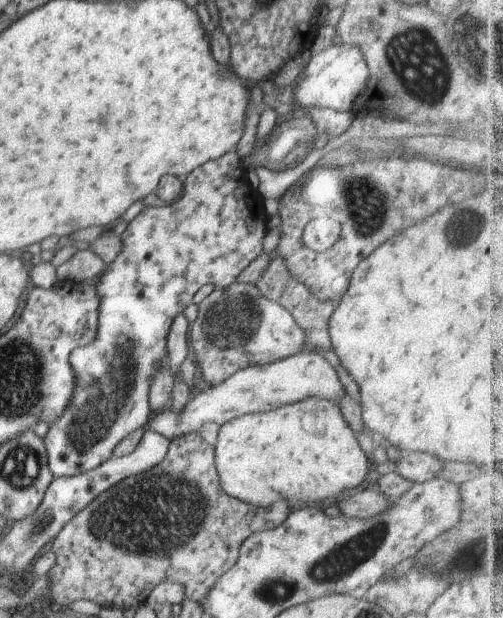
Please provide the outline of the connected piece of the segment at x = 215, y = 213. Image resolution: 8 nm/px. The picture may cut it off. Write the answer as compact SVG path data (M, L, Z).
M237 151L227 152L219 159L208 161L206 164L200 165L187 175L185 183L183 183L183 195L174 202L163 205L163 207L148 206L143 208L140 213L127 224L127 228L120 236L121 245L123 248L114 257L112 262L106 264L106 269L101 273L95 282L94 288L99 296L100 304L98 307L98 322L96 325L96 338L85 346L75 348L69 354L69 363L76 375L76 384L74 385L73 395L68 403L68 406L63 410L63 413L49 424L49 430L42 439L44 441L46 452L48 455L48 466L54 477L61 476L76 476L83 472L91 471L104 461L107 461L113 455L116 445L131 433L138 429L146 429L149 420L151 419L151 409L148 397L150 396L150 385L152 379L161 370L169 370L169 352L167 336L173 323L173 318L183 312L183 310L192 303L193 295L199 291L206 283L213 283L215 288L227 288L229 284L236 281L236 277L243 271L251 261L263 249L263 238L267 231L266 214L264 207L259 200L261 195L257 190L254 190L249 185L247 177L247 169L242 165L241 160L237 157Z

